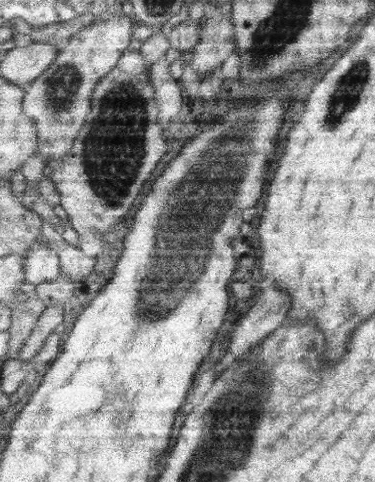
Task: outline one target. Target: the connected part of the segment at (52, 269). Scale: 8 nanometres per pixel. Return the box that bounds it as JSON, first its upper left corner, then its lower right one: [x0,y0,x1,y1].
[26,241,63,286]

